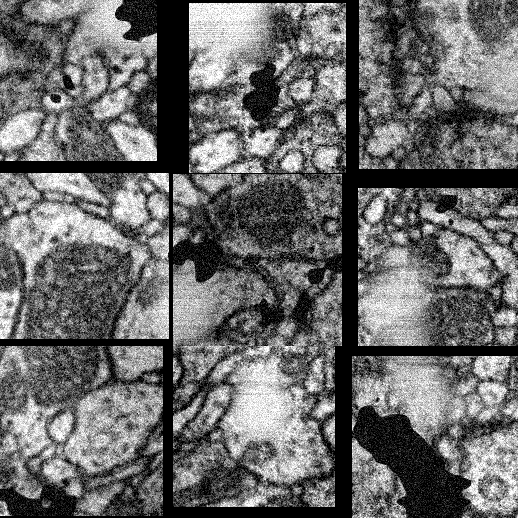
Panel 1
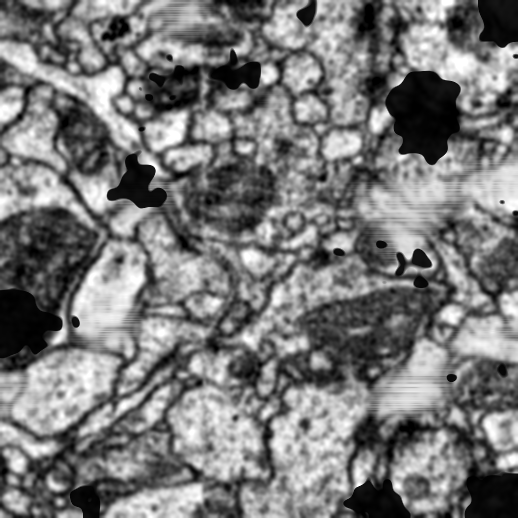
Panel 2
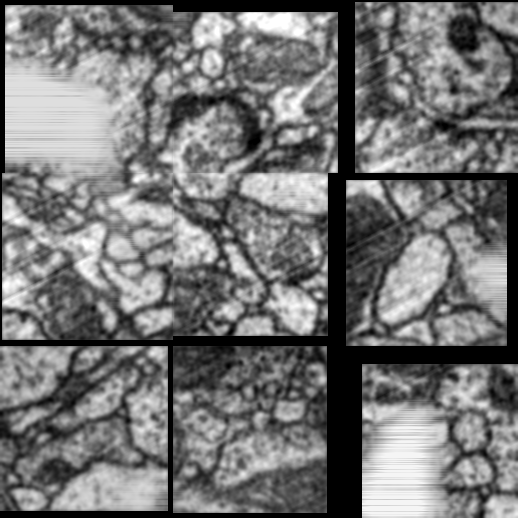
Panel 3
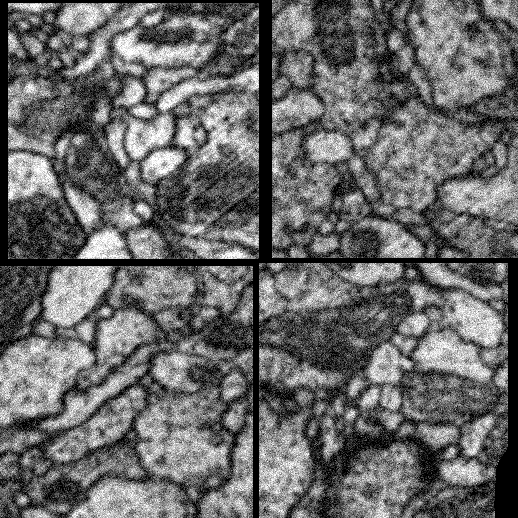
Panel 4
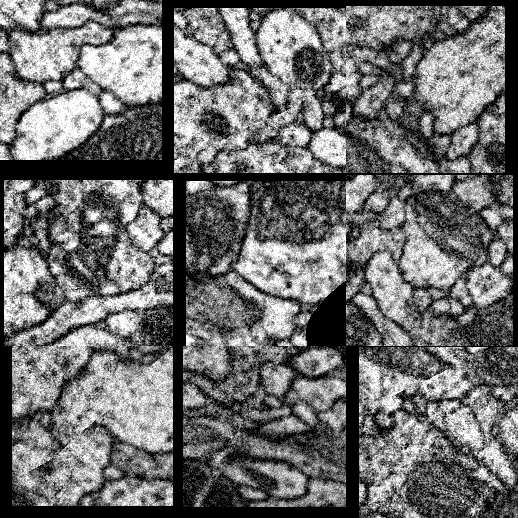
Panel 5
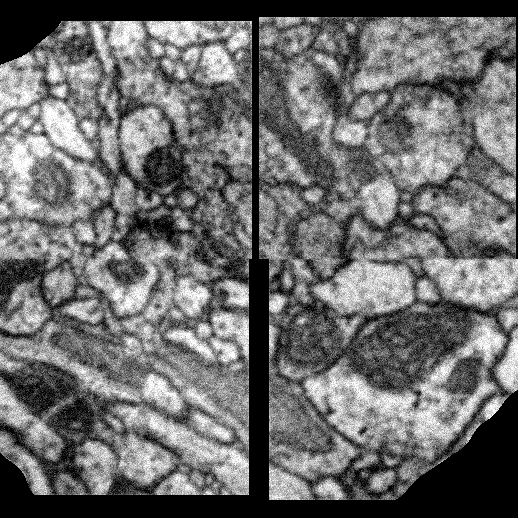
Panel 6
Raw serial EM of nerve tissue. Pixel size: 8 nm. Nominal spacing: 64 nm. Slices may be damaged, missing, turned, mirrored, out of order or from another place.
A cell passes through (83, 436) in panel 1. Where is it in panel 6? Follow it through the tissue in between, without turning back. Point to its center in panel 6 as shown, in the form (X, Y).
(478, 267)

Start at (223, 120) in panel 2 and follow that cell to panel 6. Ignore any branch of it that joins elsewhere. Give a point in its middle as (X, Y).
(192, 297)

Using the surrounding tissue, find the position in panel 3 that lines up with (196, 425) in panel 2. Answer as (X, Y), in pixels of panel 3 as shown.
(153, 411)

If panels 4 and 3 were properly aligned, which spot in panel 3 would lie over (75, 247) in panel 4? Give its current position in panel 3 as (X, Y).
(395, 245)

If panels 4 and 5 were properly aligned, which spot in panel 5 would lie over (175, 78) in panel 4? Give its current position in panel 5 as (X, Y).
(260, 432)

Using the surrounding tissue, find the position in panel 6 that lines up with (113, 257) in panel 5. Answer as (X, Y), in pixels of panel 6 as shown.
(19, 297)

